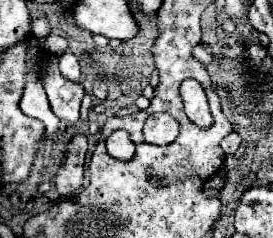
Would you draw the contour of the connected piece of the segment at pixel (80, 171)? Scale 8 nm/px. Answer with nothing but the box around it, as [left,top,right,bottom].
[56,134,86,198]

